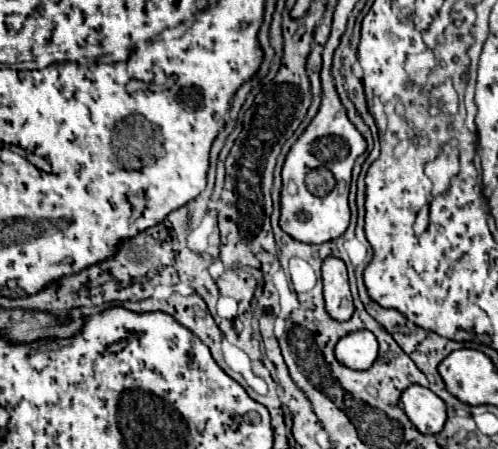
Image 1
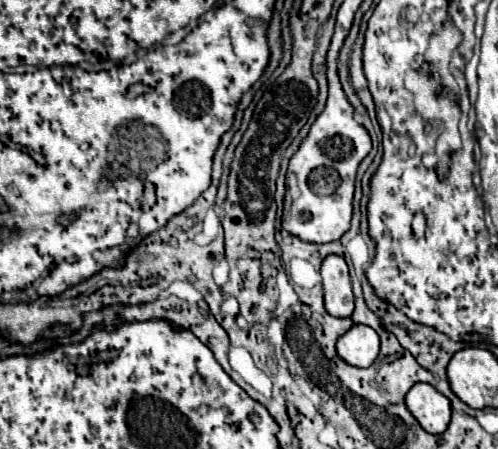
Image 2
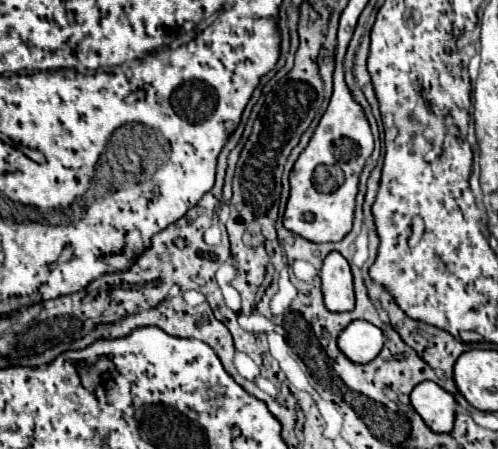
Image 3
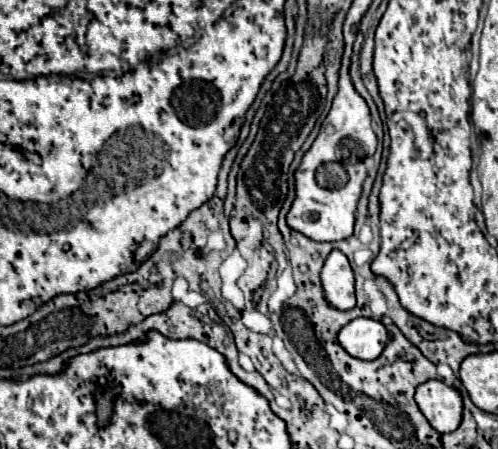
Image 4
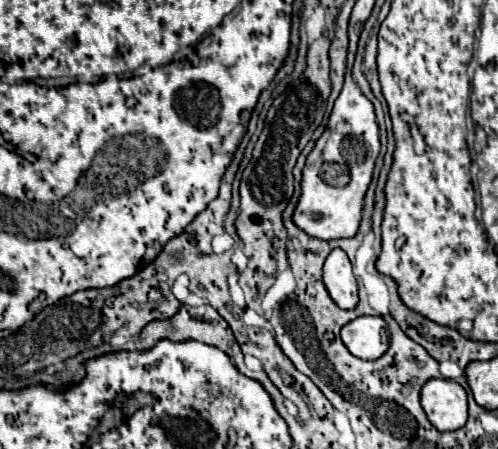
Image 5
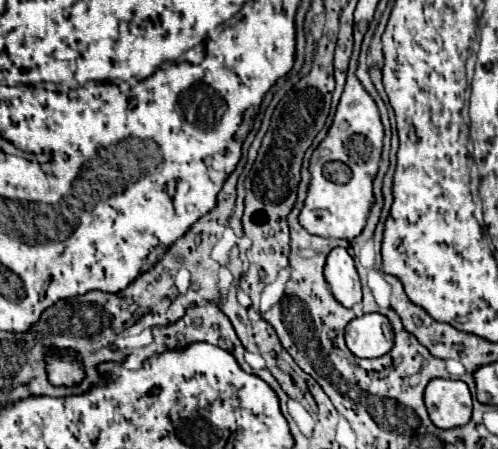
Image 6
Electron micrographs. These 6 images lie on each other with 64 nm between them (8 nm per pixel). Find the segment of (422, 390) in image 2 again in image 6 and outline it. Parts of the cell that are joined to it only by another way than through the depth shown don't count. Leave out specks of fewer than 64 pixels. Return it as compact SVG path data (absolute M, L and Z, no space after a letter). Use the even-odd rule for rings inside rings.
M430 380L424 390L424 404L434 426L442 430L464 426L472 416L470 390L462 380Z

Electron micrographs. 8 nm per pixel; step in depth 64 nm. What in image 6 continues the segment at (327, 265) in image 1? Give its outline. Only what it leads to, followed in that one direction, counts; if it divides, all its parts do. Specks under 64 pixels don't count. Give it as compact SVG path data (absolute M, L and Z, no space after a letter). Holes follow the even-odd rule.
M334 248L328 254L326 266L324 266L324 278L334 298L344 308L354 308L358 302L362 302L360 278L354 268L354 260L346 248Z

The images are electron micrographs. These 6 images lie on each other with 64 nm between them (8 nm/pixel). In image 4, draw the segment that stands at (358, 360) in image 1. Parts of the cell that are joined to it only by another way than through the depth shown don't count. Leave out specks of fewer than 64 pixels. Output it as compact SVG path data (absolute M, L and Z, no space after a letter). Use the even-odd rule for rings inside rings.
M356 318L338 332L338 342L354 358L376 360L388 342L388 332L378 320Z

